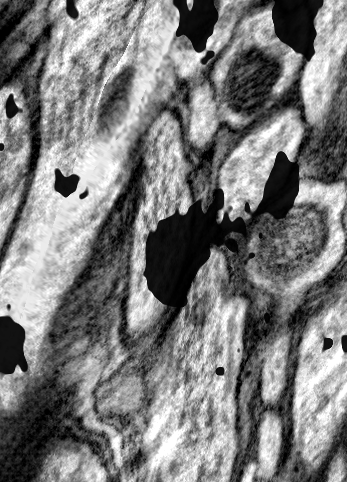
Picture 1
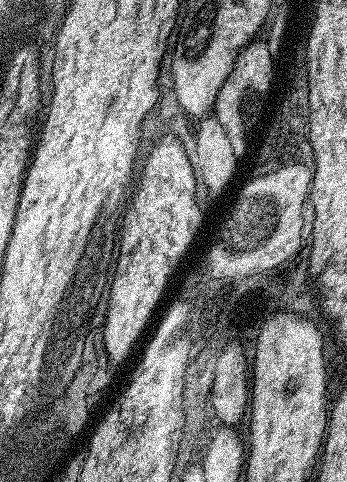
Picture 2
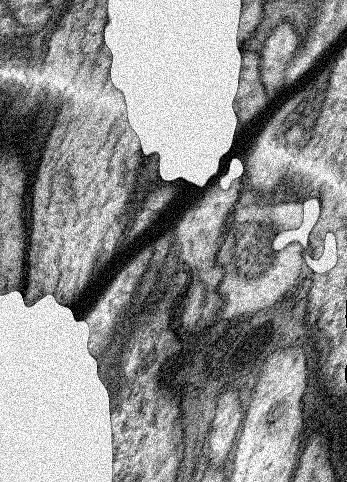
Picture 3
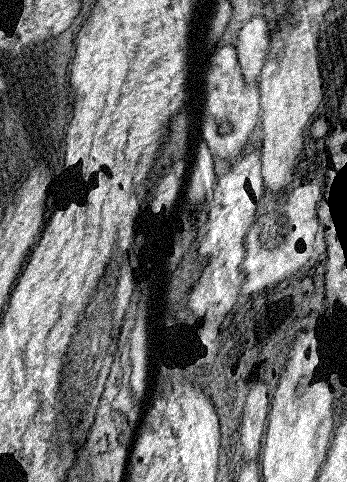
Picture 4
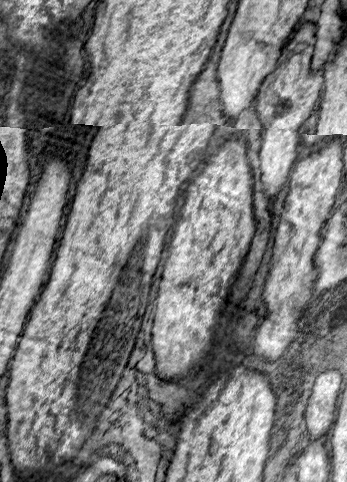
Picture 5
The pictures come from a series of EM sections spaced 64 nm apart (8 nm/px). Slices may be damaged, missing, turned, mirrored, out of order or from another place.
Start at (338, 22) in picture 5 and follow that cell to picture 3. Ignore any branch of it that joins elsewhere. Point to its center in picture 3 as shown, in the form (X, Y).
(286, 39)

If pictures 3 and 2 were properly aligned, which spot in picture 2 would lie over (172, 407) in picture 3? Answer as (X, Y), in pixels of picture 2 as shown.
(174, 371)

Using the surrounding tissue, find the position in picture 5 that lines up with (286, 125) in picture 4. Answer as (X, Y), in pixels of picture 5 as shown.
(344, 106)

